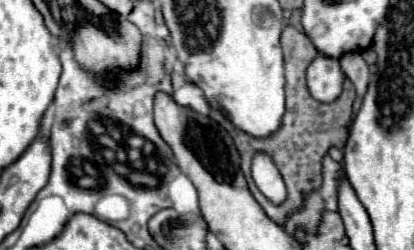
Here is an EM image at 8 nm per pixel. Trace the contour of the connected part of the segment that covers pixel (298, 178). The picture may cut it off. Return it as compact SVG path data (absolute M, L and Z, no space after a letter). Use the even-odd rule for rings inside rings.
M285 26L287 30L283 30L281 34L281 46L283 46L283 58L285 58L285 94L287 94L287 112L283 116L283 124L281 128L269 136L269 138L263 138L263 140L255 140L251 136L247 136L245 132L237 130L219 110L211 110L211 118L221 124L229 136L233 138L239 154L241 154L241 170L247 178L247 184L249 184L249 190L251 194L255 196L255 200L261 204L261 208L265 210L265 214L275 222L279 224L281 228L285 226L285 222L289 220L289 216L293 212L297 212L303 204L305 204L305 196L313 190L319 190L321 188L321 182L323 182L323 176L321 176L321 162L323 162L323 156L329 152L331 146L335 148L343 148L345 142L347 142L347 136L349 136L349 126L351 126L351 120L353 120L353 104L355 104L355 86L351 84L349 78L345 78L343 82L343 92L337 100L333 100L331 104L323 104L323 102L317 102L309 92L307 92L307 84L305 84L305 70L307 66L311 64L311 60L315 58L315 46L311 44L311 40L295 30L293 26ZM257 152L265 152L273 158L275 166L279 168L283 180L285 180L285 186L287 186L287 200L279 206L273 206L259 190L257 186L253 184L253 178L251 178L251 160Z

